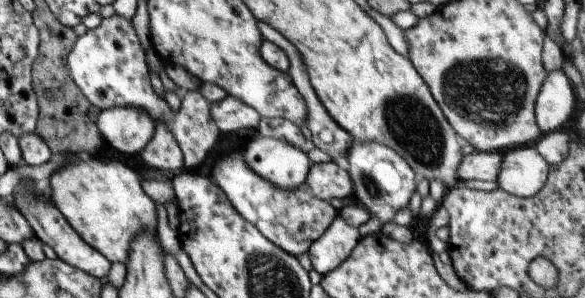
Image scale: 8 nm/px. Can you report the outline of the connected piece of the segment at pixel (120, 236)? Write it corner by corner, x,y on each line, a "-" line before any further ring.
81,155
81,159
75,159
59,167
47,180
49,185
49,197
67,222
75,229
81,238
105,256
109,262
126,264
129,249
133,237
143,231
156,234
157,209
154,200
151,200
140,183
140,178
135,170
128,167
122,161
115,159
101,159
96,156

